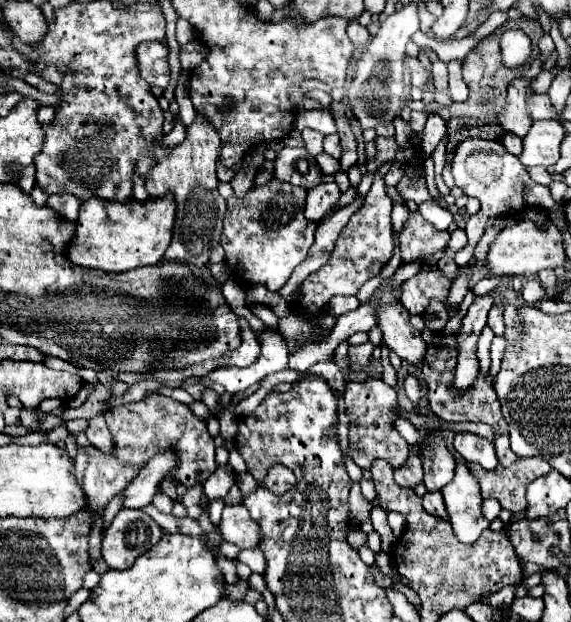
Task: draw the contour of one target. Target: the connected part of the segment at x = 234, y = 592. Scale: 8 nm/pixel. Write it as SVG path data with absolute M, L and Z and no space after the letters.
M241 580L237 586L227 586L227 588L225 588L225 596L231 598L233 602L241 602L241 600L243 600L243 594L245 594L247 588L249 588L249 584Z

